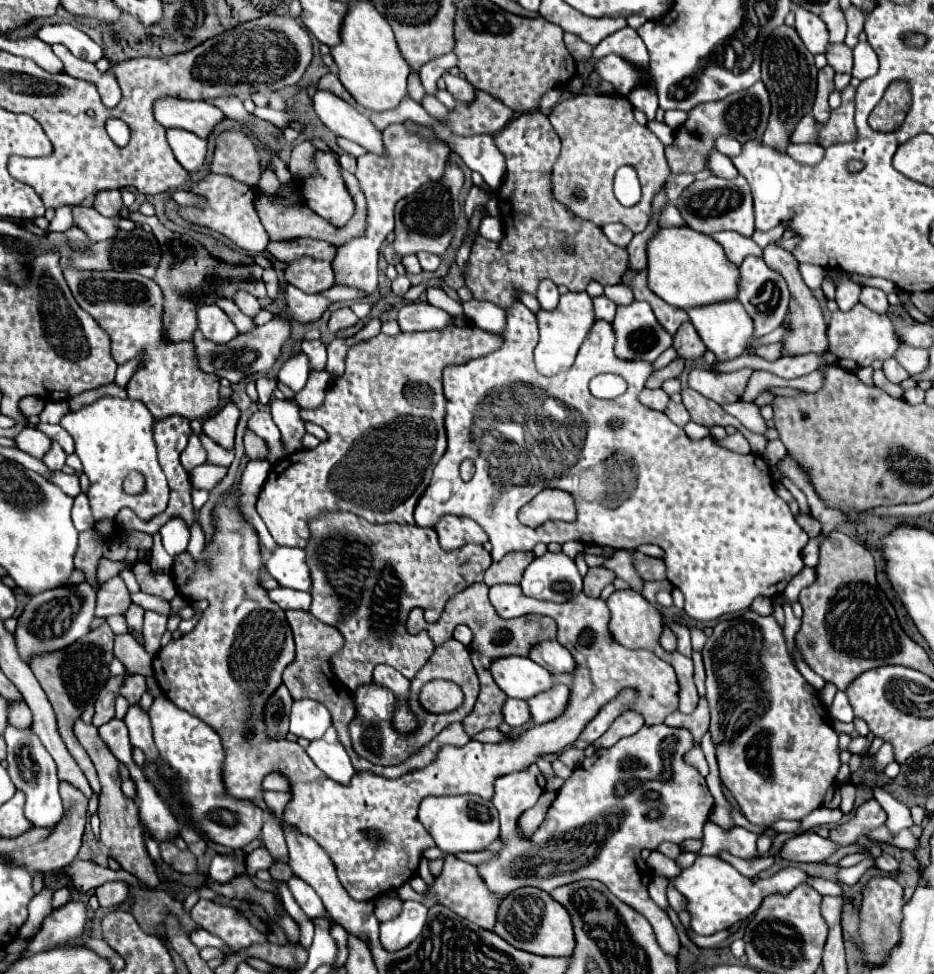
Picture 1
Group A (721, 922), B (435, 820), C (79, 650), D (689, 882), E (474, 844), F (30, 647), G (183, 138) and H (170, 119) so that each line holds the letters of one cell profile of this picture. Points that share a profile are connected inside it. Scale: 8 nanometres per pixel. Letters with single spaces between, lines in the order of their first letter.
A D
B E
C
F
G
H

